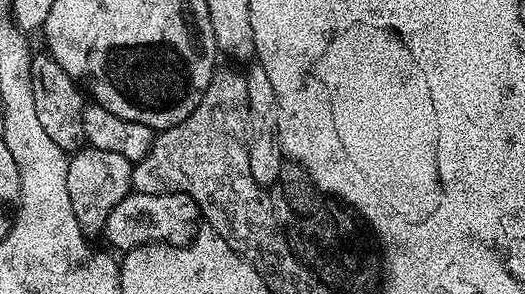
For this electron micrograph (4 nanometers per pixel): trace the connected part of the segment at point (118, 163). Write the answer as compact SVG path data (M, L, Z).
M88 146L83 150L77 150L68 160L66 172L66 188L70 188L70 204L74 204L74 216L78 216L78 224L86 236L99 235L104 229L106 220L114 208L132 190L133 162L126 160L126 156L118 156L118 152L102 152L102 148Z

